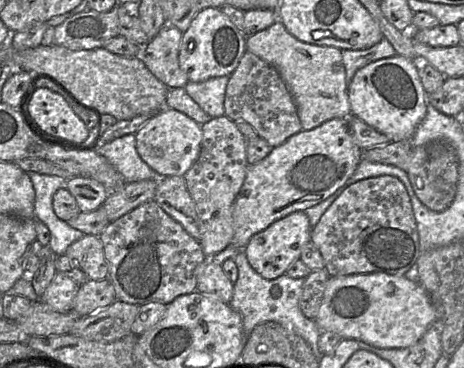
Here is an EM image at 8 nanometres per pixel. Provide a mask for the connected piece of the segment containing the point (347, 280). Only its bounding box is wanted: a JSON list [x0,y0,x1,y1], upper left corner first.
[314,272,437,349]

